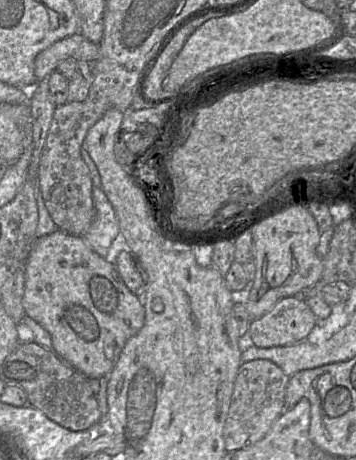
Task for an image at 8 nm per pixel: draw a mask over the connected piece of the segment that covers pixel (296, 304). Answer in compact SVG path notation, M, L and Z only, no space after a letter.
M289 296L249 325L249 337L255 346L270 348L305 341L317 317L303 296Z

